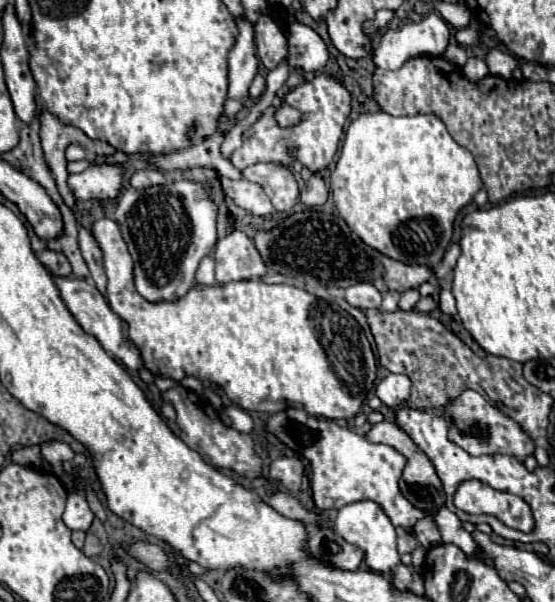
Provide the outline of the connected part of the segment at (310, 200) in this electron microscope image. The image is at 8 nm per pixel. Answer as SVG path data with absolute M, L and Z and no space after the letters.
M312 174L312 178L302 186L300 200L306 206L322 206L328 199L328 188L320 174Z

